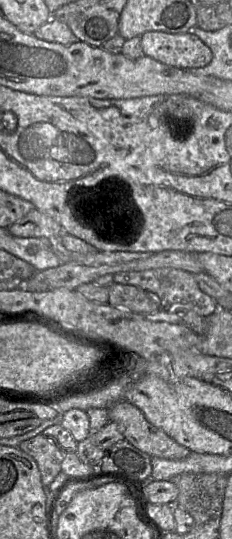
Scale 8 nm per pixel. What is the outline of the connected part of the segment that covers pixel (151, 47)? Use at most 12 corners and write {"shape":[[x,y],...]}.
{"shape":[[189,32],[141,35],[144,56],[179,69],[205,67],[210,48]]}

